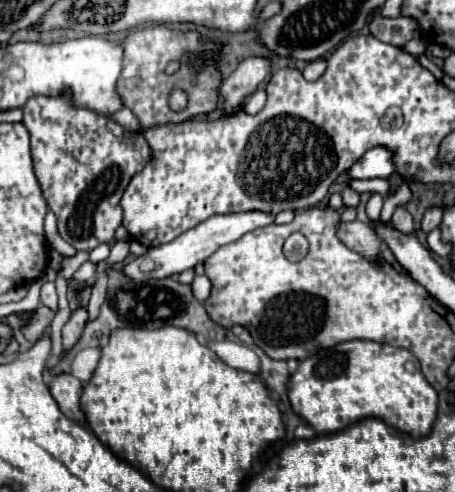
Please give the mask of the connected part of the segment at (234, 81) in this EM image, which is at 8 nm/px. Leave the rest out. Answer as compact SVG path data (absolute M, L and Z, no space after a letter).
M251 56L245 58L229 78L223 80L221 96L225 98L225 108L229 114L237 112L241 108L241 102L257 90L257 86L271 72L271 66L271 58Z

